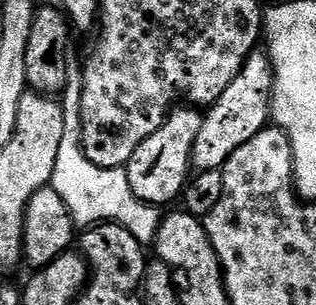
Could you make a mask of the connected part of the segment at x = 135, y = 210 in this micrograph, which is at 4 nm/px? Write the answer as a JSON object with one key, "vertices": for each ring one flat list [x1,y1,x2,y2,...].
{"vertices":[[70,69,67,84,59,98,63,108,63,140,59,143,59,157,55,159,51,183,53,190,59,192,63,204,67,204,74,227,90,228,100,223,117,223,131,232,135,240,142,244,153,244,163,219,162,211,140,202,135,192,131,192,128,169,99,168,87,160,81,149,81,75,80,69]]}

